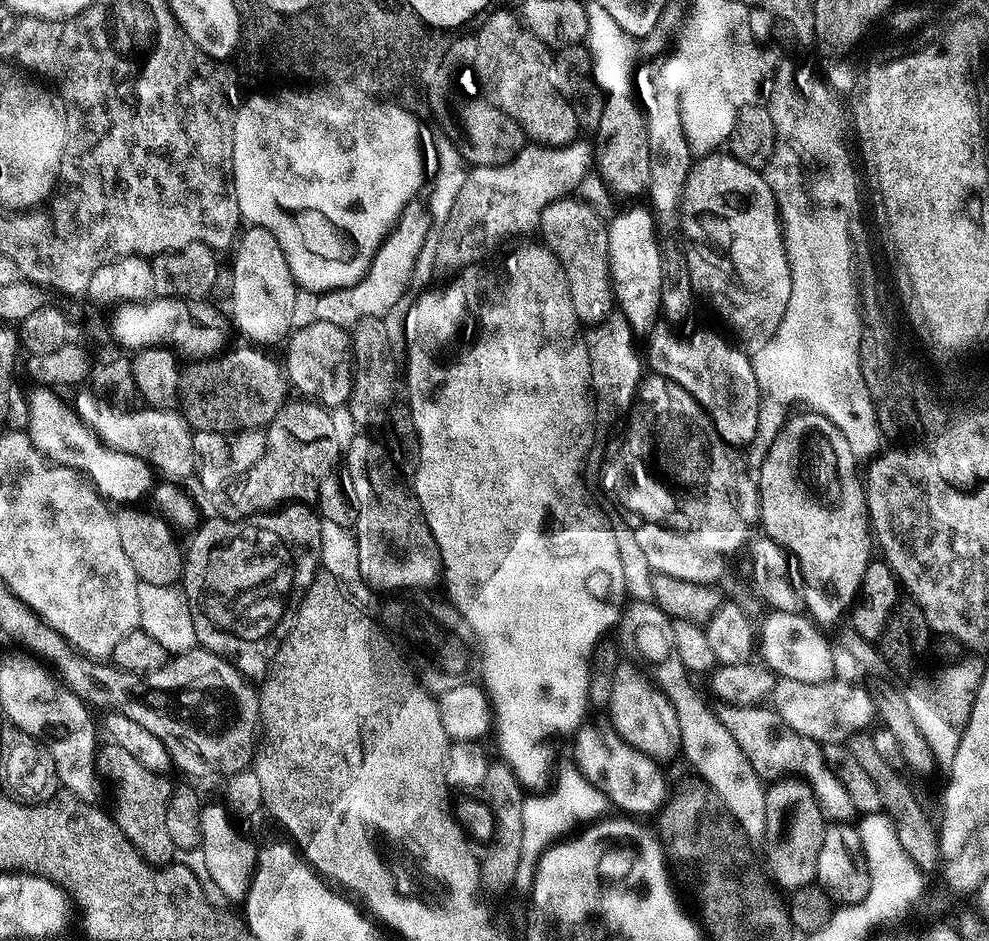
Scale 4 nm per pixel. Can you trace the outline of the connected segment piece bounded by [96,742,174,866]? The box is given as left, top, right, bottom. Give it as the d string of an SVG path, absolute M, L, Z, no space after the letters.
M111 742L101 743L96 754L96 770L101 777L116 783L116 812L114 819L124 832L124 837L140 851L149 864L163 866L173 859L174 849L166 830L166 810L170 795L167 775L150 770L134 758L134 754L122 750Z

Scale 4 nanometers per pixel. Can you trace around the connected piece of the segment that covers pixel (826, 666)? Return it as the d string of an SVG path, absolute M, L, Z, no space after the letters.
M772 610L758 624L758 656L765 668L777 677L794 682L814 682L833 679L832 652L824 645L824 638L807 615L799 616L796 610Z

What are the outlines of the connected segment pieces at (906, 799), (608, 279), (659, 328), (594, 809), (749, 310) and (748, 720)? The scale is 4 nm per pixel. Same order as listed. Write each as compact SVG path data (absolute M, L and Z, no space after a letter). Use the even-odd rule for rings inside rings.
M861 734L852 737L850 751L854 754L854 758L858 758L858 766L862 766L862 770L866 770L866 774L870 774L870 778L878 790L883 815L891 820L894 830L898 834L898 842L902 842L902 850L906 850L906 854L910 854L910 858L922 873L930 874L935 868L939 869L942 861L937 825L924 813L924 808L920 805L919 798L912 793L911 786L900 777L901 773L898 769L887 765L878 755L878 750L874 750L871 735Z
M561 198L549 202L540 211L538 232L541 232L543 243L556 255L560 269L568 283L570 306L574 306L574 314L581 325L599 324L614 308L612 295L612 275L608 273L608 230L605 221L588 204L574 198Z
M657 322L652 329L654 334L646 334L652 339L652 364L656 364L664 376L676 376L684 388L692 388L692 392L708 404L708 412L716 416L720 432L724 432L728 440L736 440L732 447L740 450L747 446L758 430L760 413L760 391L749 353L735 343L727 344L716 332L692 332L689 336L681 334L674 338L677 329L673 325Z
M568 762L556 772L556 781L549 792L540 792L537 796L525 795L522 806L522 848L525 857L539 857L545 848L559 839L562 832L571 833L577 826L595 822L609 811L610 805L605 796L593 787L584 775L580 773L575 763ZM575 824L580 824L576 825ZM572 828L572 829L571 829Z
M730 154L699 157L686 178L680 199L680 228L683 239L689 240L686 256L693 293L697 297L705 296L712 303L713 310L740 335L739 343L745 349L755 350L766 346L766 342L774 338L782 316L786 314L792 289L784 225L767 179L757 169L738 162Z
M720 704L715 713L722 726L730 732L730 738L738 742L742 754L760 775L761 780L776 782L781 778L799 778L811 789L812 797L820 807L825 821L848 822L853 819L851 816L857 815L856 807L850 802L846 790L832 773L832 768L824 761L823 747L798 734L798 730L790 730L790 726L786 726L786 722L782 722L782 718L771 707L743 708L733 704Z

